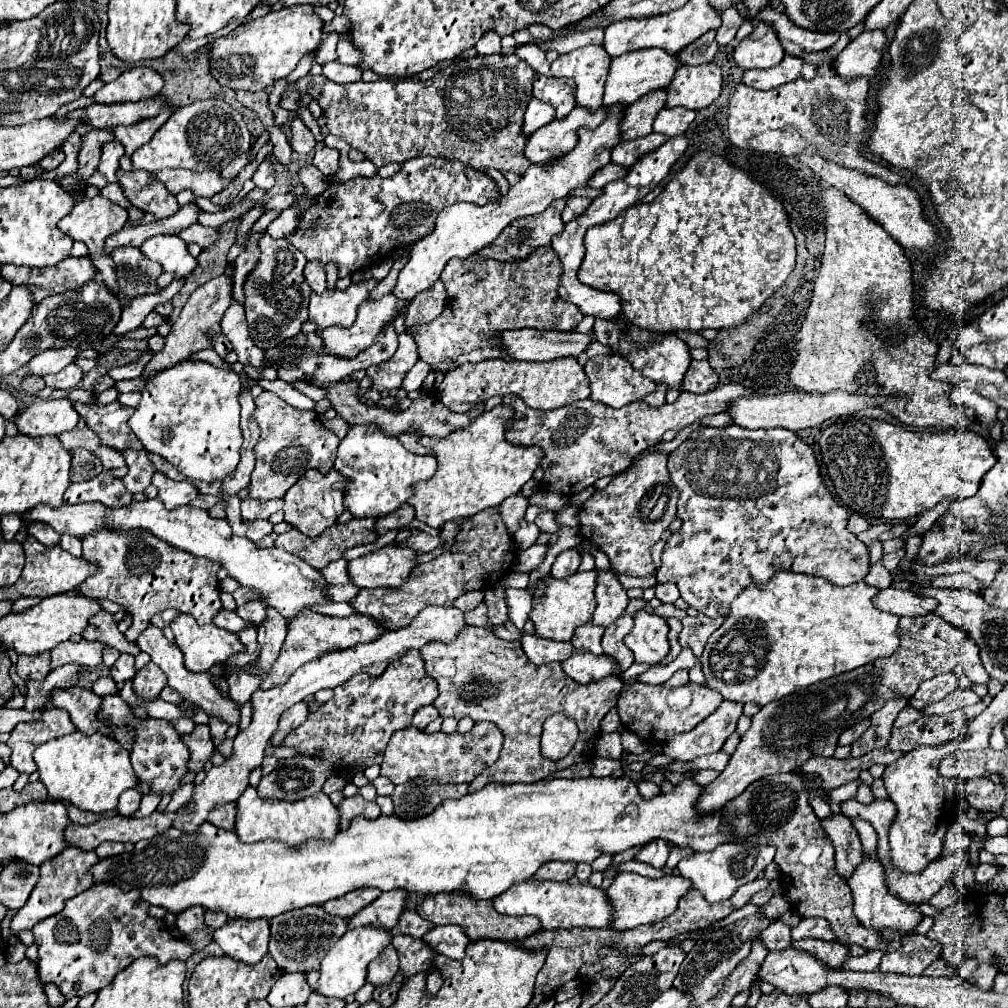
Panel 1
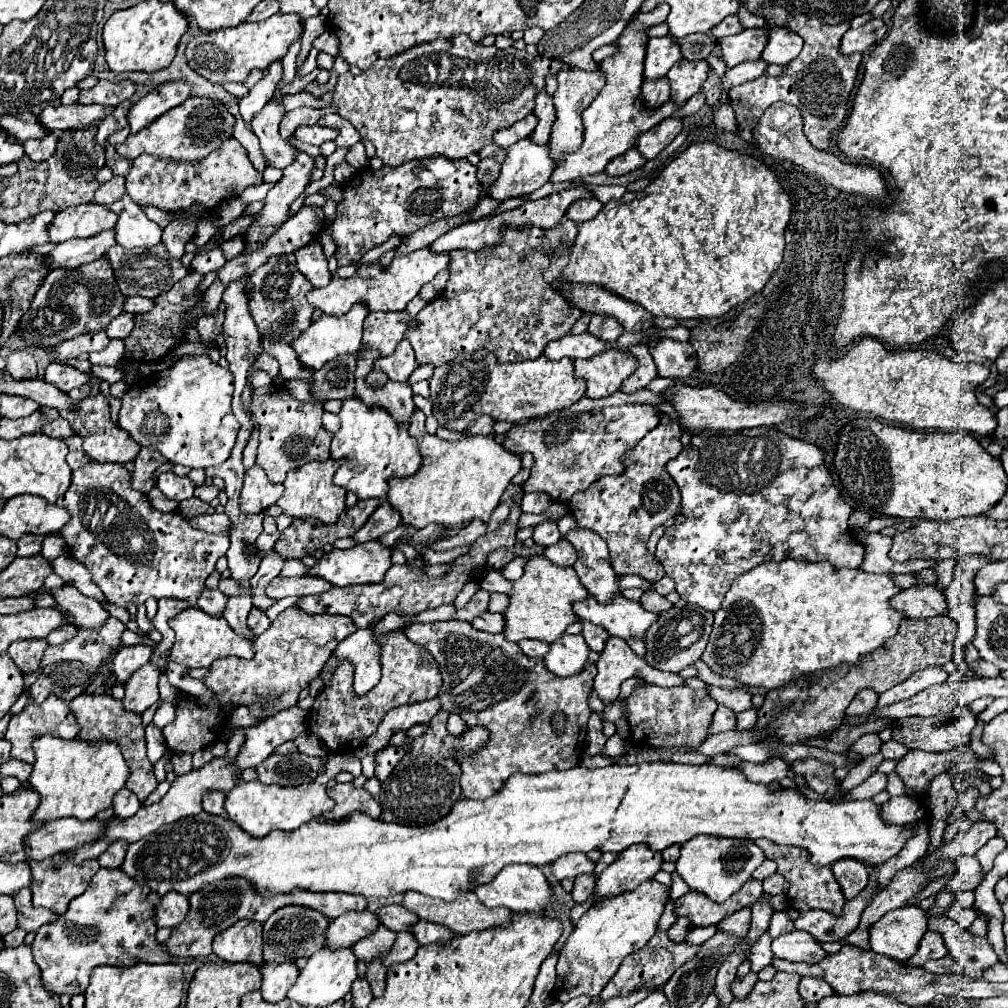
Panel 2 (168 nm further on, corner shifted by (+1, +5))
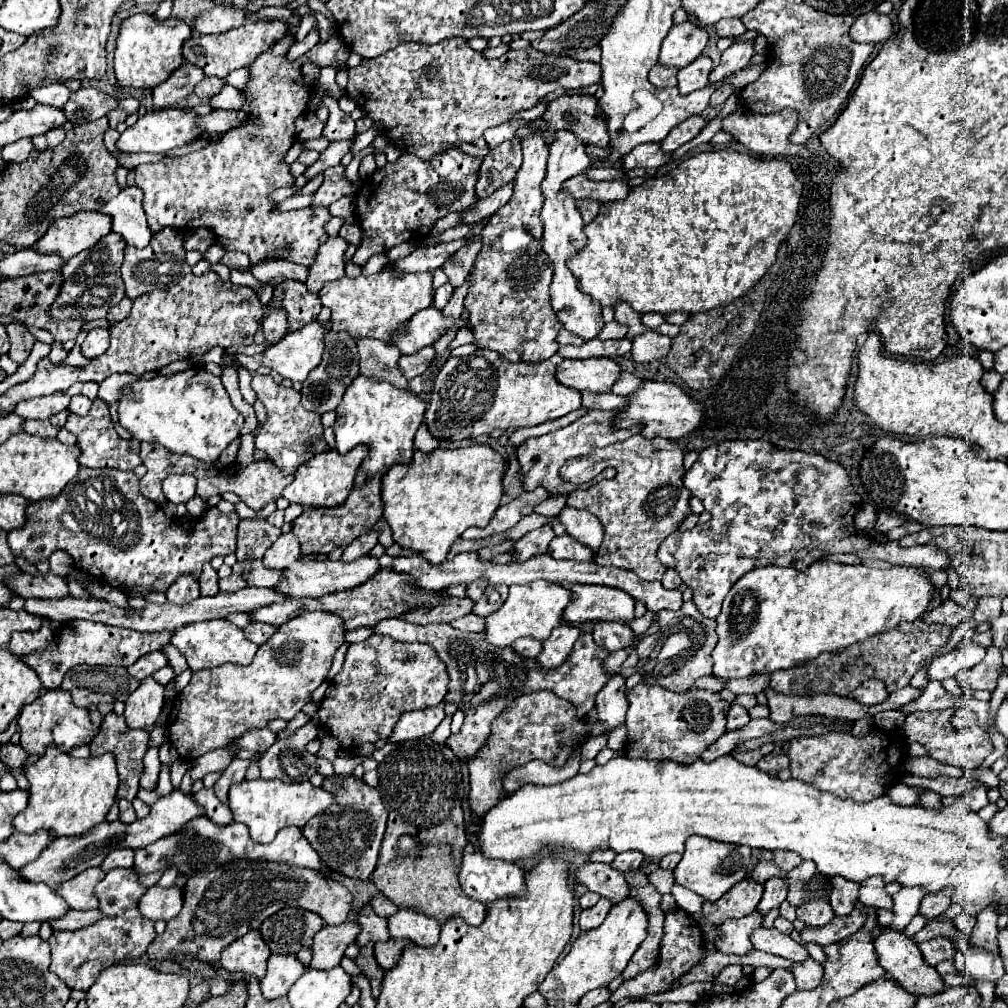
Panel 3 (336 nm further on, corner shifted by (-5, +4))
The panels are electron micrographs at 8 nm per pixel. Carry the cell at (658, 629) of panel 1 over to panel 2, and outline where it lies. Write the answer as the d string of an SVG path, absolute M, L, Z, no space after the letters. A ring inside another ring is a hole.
M589 593L587 599L577 601L573 607L579 619L587 619L595 625L601 625L605 631L621 639L637 637L643 641L645 631L657 621L655 613L645 611L641 603L625 599L619 593L615 593L609 603L599 603Z

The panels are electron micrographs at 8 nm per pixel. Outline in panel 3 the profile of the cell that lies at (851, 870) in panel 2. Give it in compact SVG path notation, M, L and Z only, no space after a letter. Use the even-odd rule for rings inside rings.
M831 878L831 904L835 914L849 914L855 908L855 902L859 898L859 882L847 880L847 878Z

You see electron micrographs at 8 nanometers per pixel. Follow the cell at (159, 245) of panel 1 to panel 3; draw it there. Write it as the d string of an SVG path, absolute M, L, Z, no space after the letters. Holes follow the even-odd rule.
M127 186L119 192L119 196L111 198L101 212L113 218L113 232L121 234L129 246L145 248L149 246L153 232L147 224L145 210L141 206L143 192L137 186Z

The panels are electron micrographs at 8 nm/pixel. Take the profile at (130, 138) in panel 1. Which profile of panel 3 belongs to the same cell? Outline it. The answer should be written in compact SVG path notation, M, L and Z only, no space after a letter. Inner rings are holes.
M185 62L165 82L153 88L153 110L165 110L169 106L183 102L189 94L193 94L193 88L203 78L205 74L201 68Z

